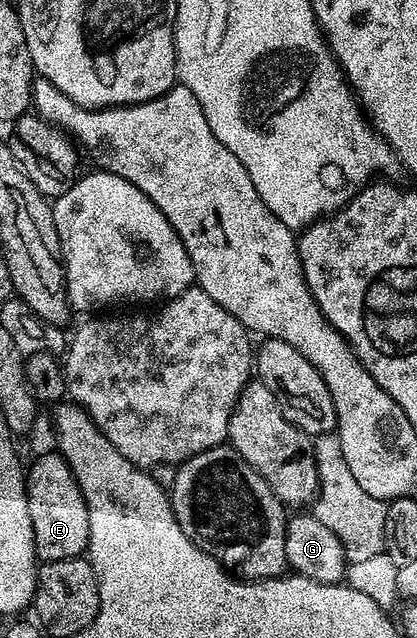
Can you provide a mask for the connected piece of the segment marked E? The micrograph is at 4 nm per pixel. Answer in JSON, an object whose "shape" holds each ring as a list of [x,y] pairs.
{"shape":[[[57,451],[42,453],[31,465],[28,465],[26,498],[28,499],[28,515],[32,515],[34,551],[39,562],[72,559],[81,557],[87,552],[90,543],[88,507],[61,453]]]}

